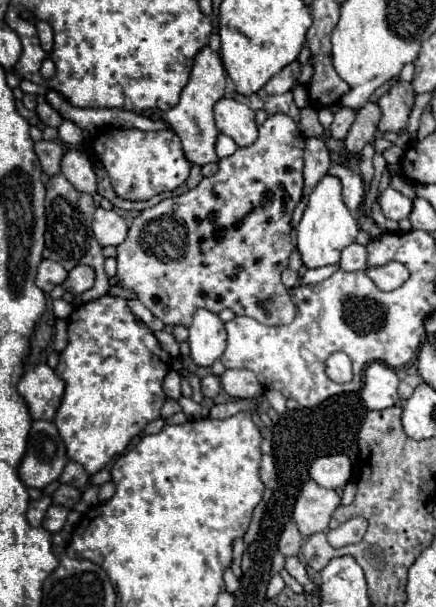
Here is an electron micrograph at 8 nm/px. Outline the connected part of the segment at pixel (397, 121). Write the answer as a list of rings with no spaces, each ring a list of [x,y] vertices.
[[[407,82],[395,84],[385,96],[379,98],[381,106],[381,122],[379,130],[381,132],[401,132],[407,128],[411,108],[415,104],[415,90]]]

